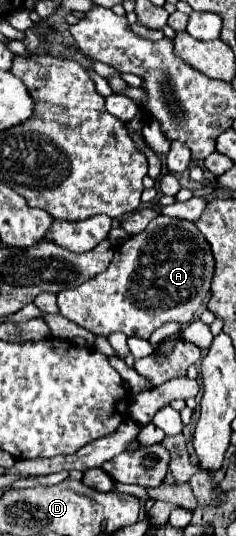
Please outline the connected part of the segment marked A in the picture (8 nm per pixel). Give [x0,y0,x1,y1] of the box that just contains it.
[58,215,214,339]

